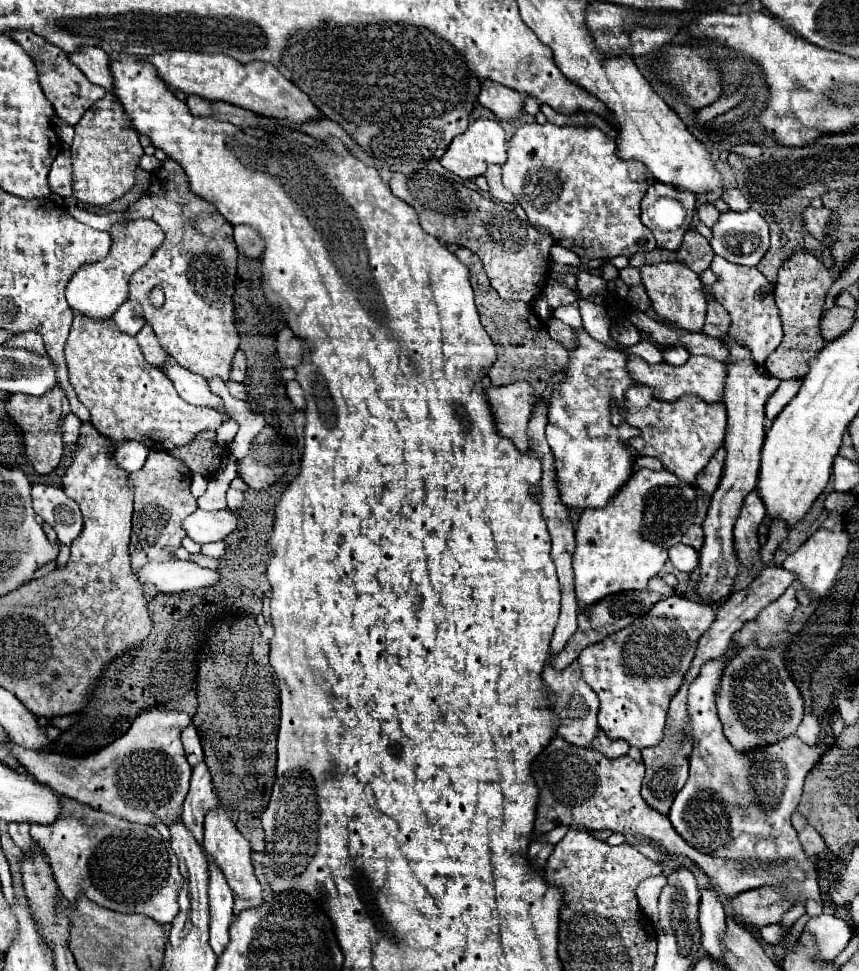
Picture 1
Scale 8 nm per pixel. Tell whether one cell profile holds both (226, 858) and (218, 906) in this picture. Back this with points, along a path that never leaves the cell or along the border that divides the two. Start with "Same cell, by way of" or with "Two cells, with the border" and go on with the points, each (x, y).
Two cells, with the border (206, 854), (212, 855), (215, 859), (217, 866), (219, 866), (227, 879), (229, 888), (232, 890), (234, 917)

